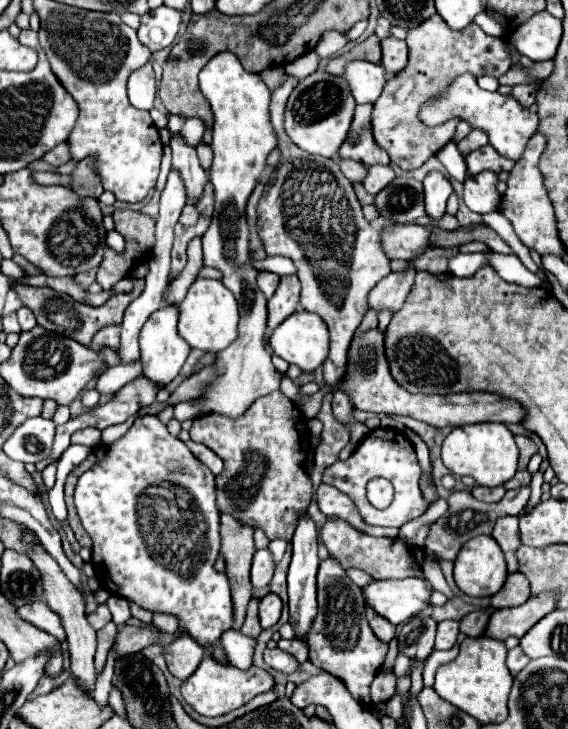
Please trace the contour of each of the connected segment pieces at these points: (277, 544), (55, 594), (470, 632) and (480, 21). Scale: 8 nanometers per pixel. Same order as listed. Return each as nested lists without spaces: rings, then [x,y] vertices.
[[[281,539],[270,541],[268,547],[272,553],[272,556],[276,564],[278,564],[281,561],[284,555],[284,552],[287,548],[287,545],[288,545],[288,542]]]
[[[31,546],[27,556],[37,564],[41,578],[43,578],[43,588],[45,588],[45,602],[49,604],[49,608],[61,618],[61,624],[65,628],[67,634],[67,642],[69,642],[69,652],[71,652],[71,672],[77,678],[79,686],[83,686],[85,690],[93,690],[95,686],[95,666],[93,666],[93,656],[95,656],[95,630],[91,628],[91,624],[87,622],[85,616],[85,602],[83,596],[79,594],[77,588],[73,588],[73,584],[63,576],[61,568],[55,564],[55,560],[51,560],[51,556],[47,556],[47,552],[43,552],[41,546]]]
[[[481,610],[469,612],[469,614],[465,614],[465,616],[459,620],[461,632],[463,632],[465,636],[477,638],[477,636],[483,634],[483,630],[485,630],[485,626],[487,626],[487,620],[489,620],[489,614],[487,614],[487,612],[481,612]]]
[[[481,12],[475,20],[473,20],[485,34],[491,34],[491,36],[501,36],[503,34],[503,28],[499,28],[499,22],[495,22],[491,16],[487,16],[485,12]]]

